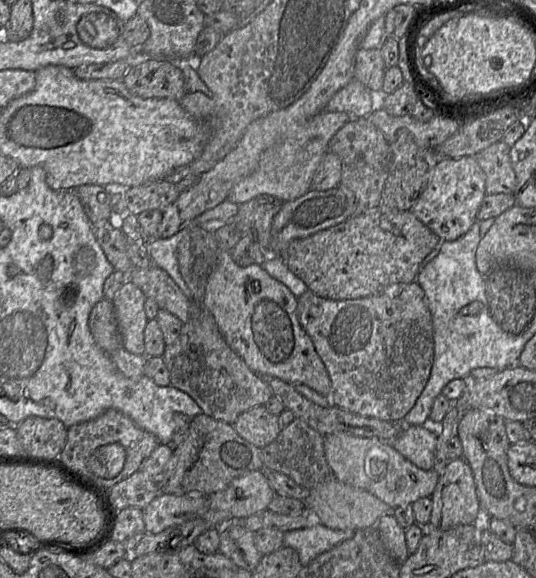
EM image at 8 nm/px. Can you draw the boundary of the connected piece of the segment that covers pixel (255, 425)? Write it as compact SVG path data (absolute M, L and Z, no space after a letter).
M257 406L241 413L233 427L240 437L258 448L270 444L281 431L279 416L270 413L265 406Z

